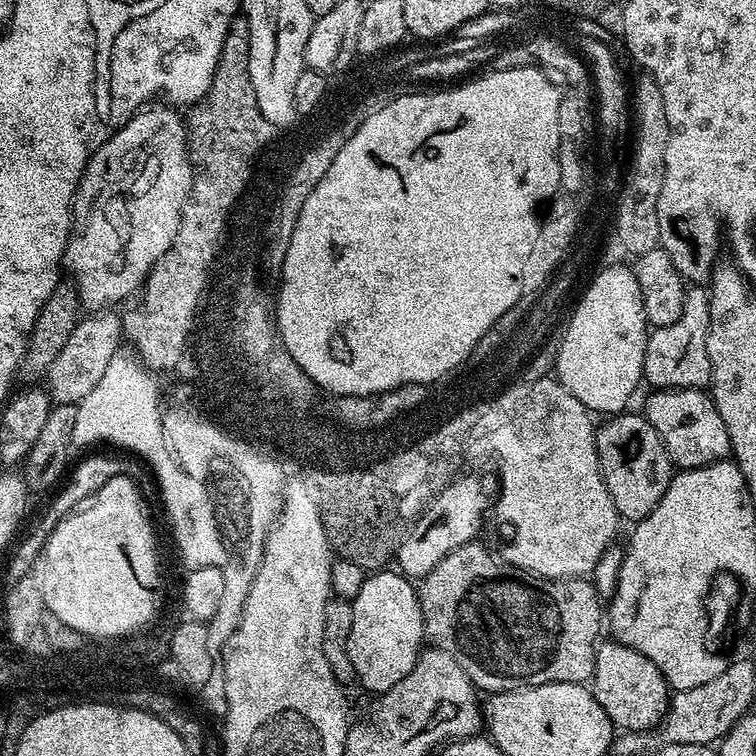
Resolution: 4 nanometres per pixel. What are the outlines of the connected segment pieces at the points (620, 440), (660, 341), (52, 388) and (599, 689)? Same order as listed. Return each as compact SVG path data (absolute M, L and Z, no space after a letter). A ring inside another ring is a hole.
M616 414L605 419L608 421L601 428L599 425L595 429L595 434L600 473L606 482L606 490L616 507L616 515L623 519L625 516L629 522L635 522L646 519L654 510L654 506L658 506L658 502L662 502L662 494L666 494L674 475L674 465L672 459L666 454L662 438L656 433L654 426L650 426L650 422L644 419L643 415L628 415Z
M692 286L686 291L686 302L682 310L682 318L671 326L652 328L648 333L646 342L646 354L644 355L644 380L652 383L653 389L661 388L699 388L707 389L712 383L712 371L710 370L710 354L706 354L706 334L710 330L710 298L708 288L704 286Z
M102 310L85 315L70 334L70 339L62 348L58 357L51 363L46 386L49 395L57 404L79 405L81 401L98 386L99 379L106 374L110 359L121 349L123 335L123 319L112 310Z
M615 639L606 640L596 649L596 665L590 681L598 706L602 706L602 710L606 710L606 714L612 719L613 729L645 734L659 729L664 723L664 715L668 713L670 699L670 689L664 676L658 666L654 666L650 658L646 658L646 654Z

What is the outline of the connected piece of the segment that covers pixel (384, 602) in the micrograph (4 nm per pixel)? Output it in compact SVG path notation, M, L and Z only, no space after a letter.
M376 570L365 575L362 590L358 590L355 600L352 601L354 610L354 626L350 629L348 653L350 662L356 671L355 679L365 688L365 693L379 694L390 690L390 686L398 686L410 670L414 670L414 662L420 657L422 645L425 643L424 619L417 585L409 577L393 570Z

